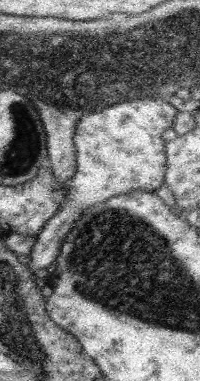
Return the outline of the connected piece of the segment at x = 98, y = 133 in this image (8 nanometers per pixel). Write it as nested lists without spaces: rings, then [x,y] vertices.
[[[136,97],[130,101],[122,101],[109,105],[96,113],[82,116],[75,127],[73,142],[77,151],[76,173],[67,183],[65,203],[54,213],[48,224],[37,235],[36,241],[29,253],[30,261],[27,266],[33,272],[36,269],[46,269],[57,261],[61,245],[70,233],[79,215],[91,205],[106,201],[111,197],[128,192],[153,192],[165,183],[166,148],[162,132],[173,127],[178,111],[164,97]]]

